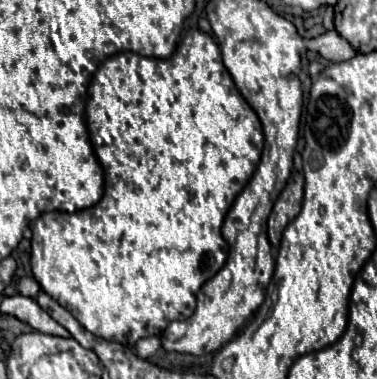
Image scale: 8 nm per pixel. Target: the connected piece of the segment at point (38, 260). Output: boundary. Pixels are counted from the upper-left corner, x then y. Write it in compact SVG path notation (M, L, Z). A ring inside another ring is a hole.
M188 32L182 42L178 44L178 52L166 60L158 58L144 58L134 52L118 52L110 56L98 72L92 76L92 82L88 86L88 102L86 102L86 122L90 124L90 140L92 148L96 152L96 158L104 170L106 178L106 190L98 204L92 208L86 208L68 214L68 212L53 211L44 212L34 224L32 224L32 256L30 266L36 282L40 288L52 296L62 308L70 310L74 318L94 336L106 338L110 342L120 342L126 346L134 346L140 338L146 336L158 336L164 332L164 328L174 320L186 320L194 312L196 306L196 292L200 286L210 280L226 262L228 256L228 244L220 234L224 216L228 208L232 206L234 198L242 192L246 182L250 180L250 174L254 174L262 146L264 146L264 134L262 124L254 110L246 104L242 94L236 90L228 70L222 64L222 54L216 44L216 40L204 32Z

